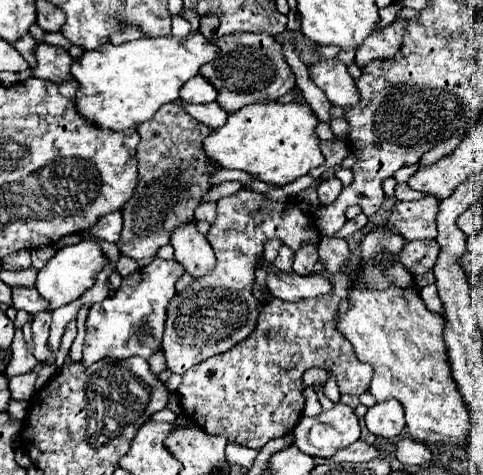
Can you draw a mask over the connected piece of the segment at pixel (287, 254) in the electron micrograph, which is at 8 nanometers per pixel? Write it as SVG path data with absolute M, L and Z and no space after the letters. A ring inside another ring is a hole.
M280 246L280 250L278 250L278 256L276 256L276 260L274 260L274 264L276 264L276 268L278 270L284 270L284 272L290 272L292 270L292 260L294 260L294 252L288 248L288 246Z

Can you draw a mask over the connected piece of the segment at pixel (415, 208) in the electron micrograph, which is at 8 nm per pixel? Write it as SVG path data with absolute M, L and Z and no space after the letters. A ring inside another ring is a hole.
M422 198L414 202L396 202L386 218L386 226L404 240L436 238L438 200Z

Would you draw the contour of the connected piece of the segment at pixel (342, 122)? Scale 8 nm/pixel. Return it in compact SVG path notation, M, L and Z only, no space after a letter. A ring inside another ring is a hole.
M343 116L333 119L330 123L330 128L336 137L341 137L343 139L348 138L348 134L350 132L350 125Z

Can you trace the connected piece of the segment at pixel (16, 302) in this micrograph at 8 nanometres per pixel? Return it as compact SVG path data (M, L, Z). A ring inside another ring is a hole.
M12 288L12 308L24 310L28 314L36 314L40 310L46 310L46 302L36 294L34 288Z

